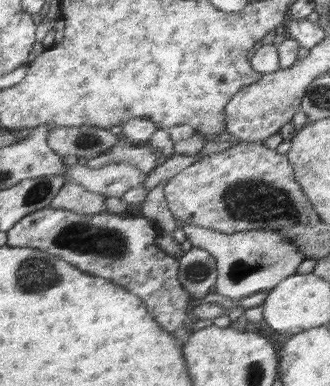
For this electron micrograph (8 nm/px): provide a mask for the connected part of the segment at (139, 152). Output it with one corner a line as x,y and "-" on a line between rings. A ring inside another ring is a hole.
121,139
114,148
90,159
86,165
95,169
109,164
124,163
127,167
134,166
142,172
148,172
156,168
156,159
155,154
150,153
145,144
132,144

